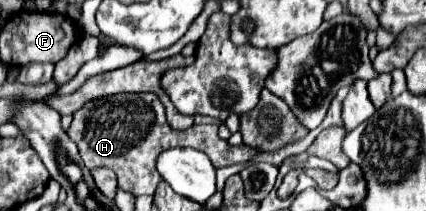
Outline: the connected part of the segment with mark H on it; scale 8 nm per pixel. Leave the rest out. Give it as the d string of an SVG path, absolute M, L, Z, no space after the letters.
M113 94L97 100L89 100L73 114L73 122L67 136L77 144L79 154L89 170L111 168L117 174L119 188L133 194L153 194L161 176L155 168L159 152L173 146L193 146L205 152L215 168L245 164L259 152L245 144L229 146L227 140L219 138L215 124L191 126L187 130L173 130L165 116L165 106L155 94Z

